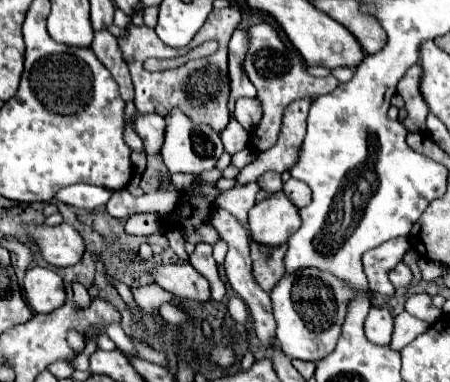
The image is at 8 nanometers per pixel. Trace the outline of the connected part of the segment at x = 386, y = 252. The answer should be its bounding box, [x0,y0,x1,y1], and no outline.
[362,237,410,295]

